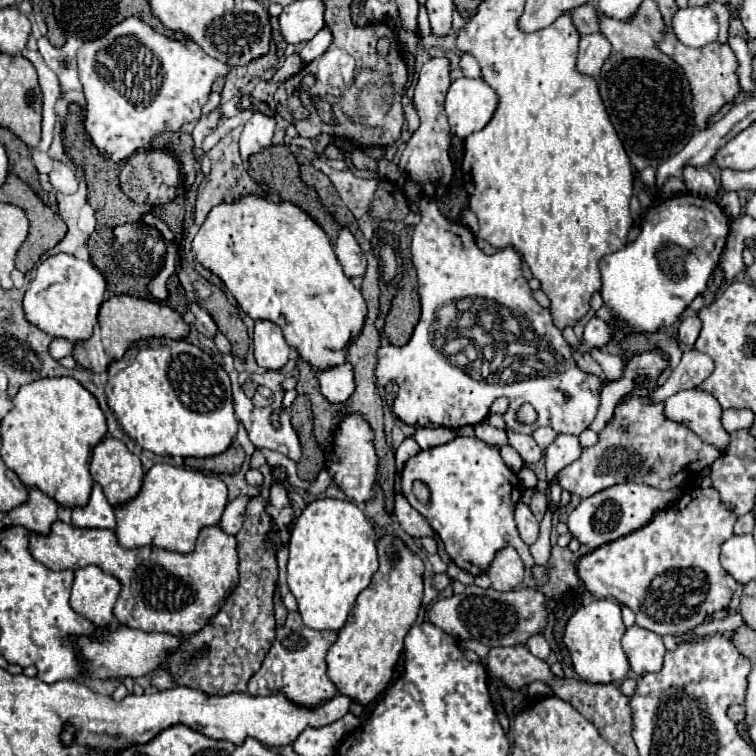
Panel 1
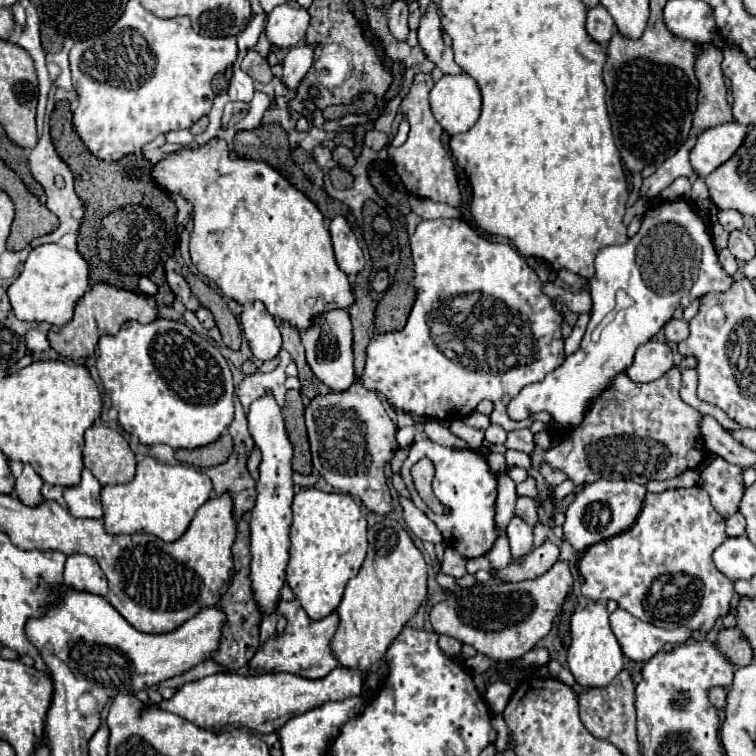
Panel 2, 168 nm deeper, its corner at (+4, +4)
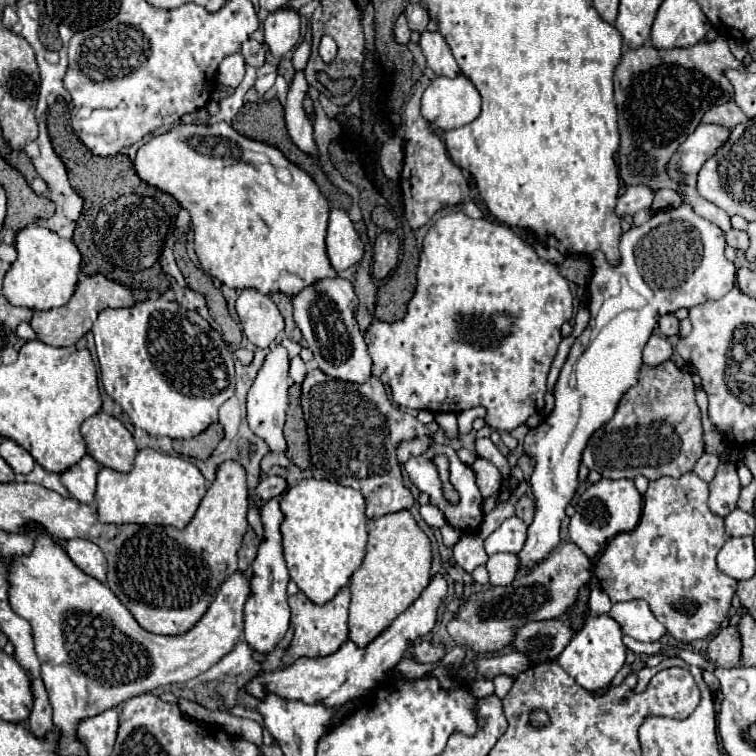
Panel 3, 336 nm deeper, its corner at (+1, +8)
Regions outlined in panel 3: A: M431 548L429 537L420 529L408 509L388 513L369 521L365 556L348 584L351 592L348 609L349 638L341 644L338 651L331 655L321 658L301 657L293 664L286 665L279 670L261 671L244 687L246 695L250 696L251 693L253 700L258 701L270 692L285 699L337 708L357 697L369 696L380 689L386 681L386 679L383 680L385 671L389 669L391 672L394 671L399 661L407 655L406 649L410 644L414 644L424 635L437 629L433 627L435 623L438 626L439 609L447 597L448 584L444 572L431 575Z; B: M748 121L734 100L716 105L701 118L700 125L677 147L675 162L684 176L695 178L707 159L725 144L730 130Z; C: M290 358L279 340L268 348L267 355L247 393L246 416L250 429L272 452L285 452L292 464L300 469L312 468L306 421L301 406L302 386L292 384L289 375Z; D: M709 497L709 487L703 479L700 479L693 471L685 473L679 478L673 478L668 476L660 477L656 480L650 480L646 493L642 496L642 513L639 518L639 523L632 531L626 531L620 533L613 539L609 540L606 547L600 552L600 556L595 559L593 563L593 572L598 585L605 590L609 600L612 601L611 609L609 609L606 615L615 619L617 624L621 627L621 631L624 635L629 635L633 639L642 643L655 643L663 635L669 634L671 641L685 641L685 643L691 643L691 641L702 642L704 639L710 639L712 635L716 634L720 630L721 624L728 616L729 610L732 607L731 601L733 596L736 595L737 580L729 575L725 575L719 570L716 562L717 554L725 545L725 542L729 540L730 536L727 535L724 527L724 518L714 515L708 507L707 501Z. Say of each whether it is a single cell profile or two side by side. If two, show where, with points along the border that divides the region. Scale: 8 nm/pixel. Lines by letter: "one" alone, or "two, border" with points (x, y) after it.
A: two, border (431, 575), (414, 601), (371, 641), (363, 646), (358, 646), (348, 639)
B: two, border (700, 123), (720, 124), (730, 129)
C: two, border (291, 383), (287, 389), (287, 409), (282, 431), (286, 442), (285, 452)
D: two, border (612, 604), (618, 601), (642, 598), (667, 633)

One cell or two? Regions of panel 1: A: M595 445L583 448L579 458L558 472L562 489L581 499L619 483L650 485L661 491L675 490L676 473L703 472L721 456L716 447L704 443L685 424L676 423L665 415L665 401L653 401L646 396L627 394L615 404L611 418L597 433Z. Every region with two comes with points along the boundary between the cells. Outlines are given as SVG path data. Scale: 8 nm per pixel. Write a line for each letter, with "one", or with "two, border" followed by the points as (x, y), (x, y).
A: one

